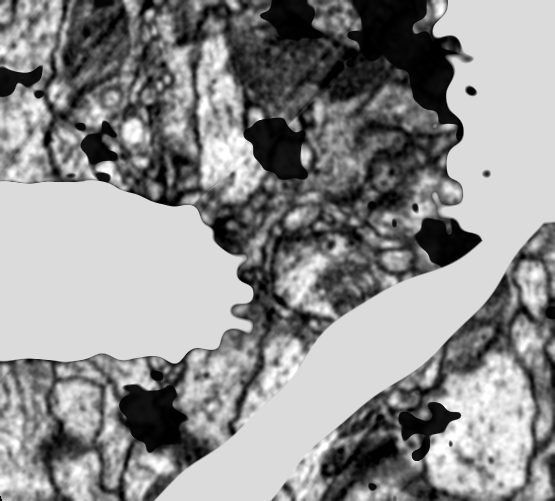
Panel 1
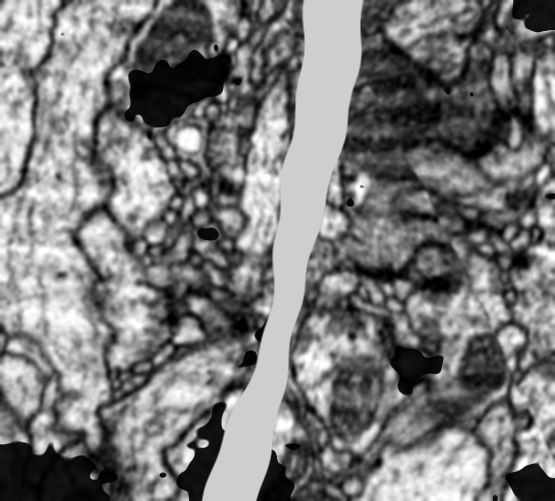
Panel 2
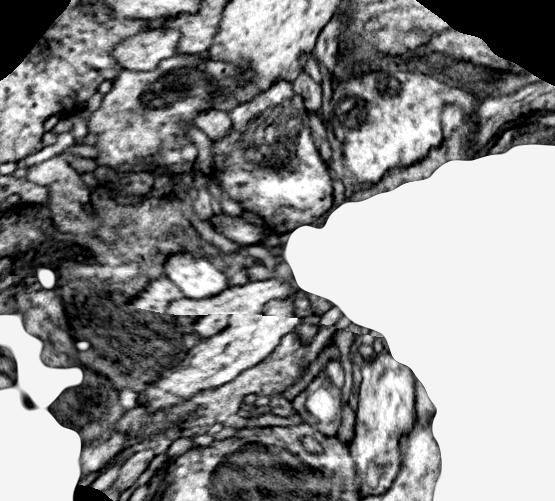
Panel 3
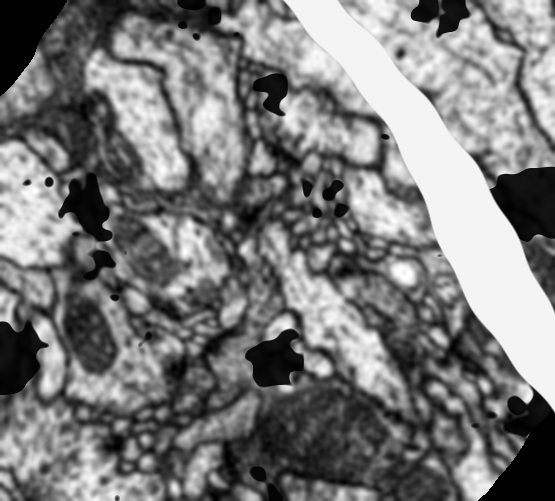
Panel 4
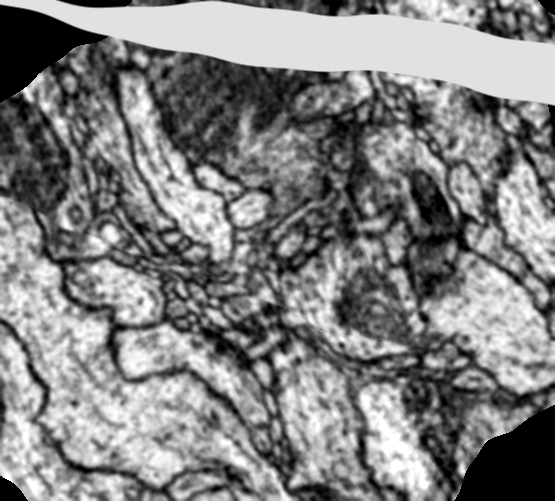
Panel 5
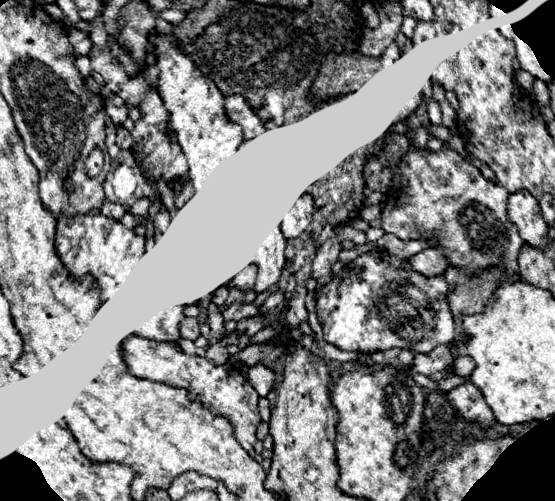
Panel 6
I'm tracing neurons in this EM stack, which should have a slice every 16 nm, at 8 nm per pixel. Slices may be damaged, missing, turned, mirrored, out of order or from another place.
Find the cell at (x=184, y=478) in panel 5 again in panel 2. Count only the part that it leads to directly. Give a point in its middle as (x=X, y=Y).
(x=24, y=347)

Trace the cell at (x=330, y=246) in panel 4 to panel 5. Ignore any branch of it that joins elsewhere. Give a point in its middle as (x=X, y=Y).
(x=195, y=254)

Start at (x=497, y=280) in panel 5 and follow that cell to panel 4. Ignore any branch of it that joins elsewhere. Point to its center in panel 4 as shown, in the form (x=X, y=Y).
(x=7, y=193)

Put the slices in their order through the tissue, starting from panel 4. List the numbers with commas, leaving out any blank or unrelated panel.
4, 2, 6, 1, 3, 5

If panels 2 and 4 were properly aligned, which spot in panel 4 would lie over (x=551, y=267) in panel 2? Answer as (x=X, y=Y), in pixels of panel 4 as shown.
(x=81, y=475)

